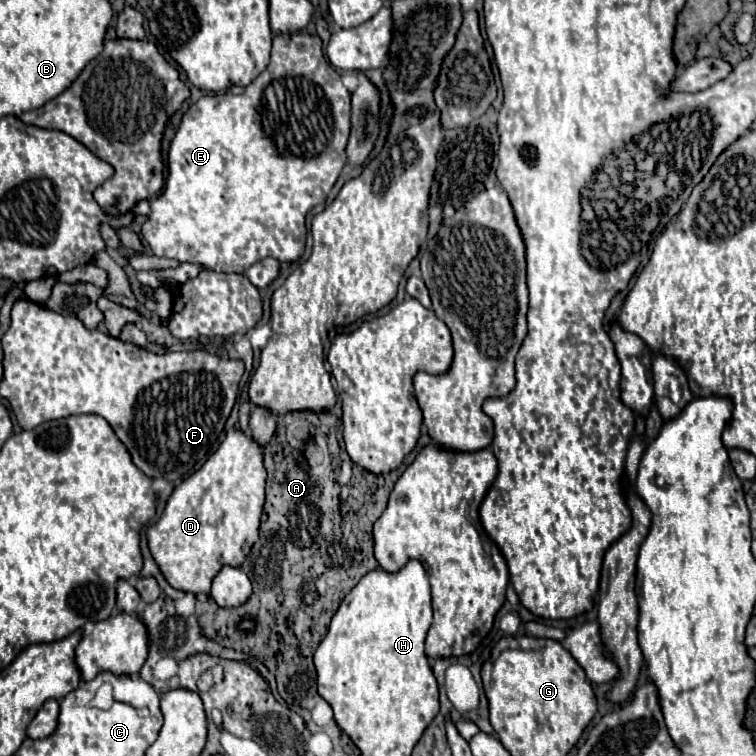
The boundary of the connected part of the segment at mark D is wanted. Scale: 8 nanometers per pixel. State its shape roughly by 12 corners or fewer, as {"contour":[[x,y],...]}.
{"contour":[[230,430],[146,530],[172,588],[240,568],[264,506],[262,448]]}

